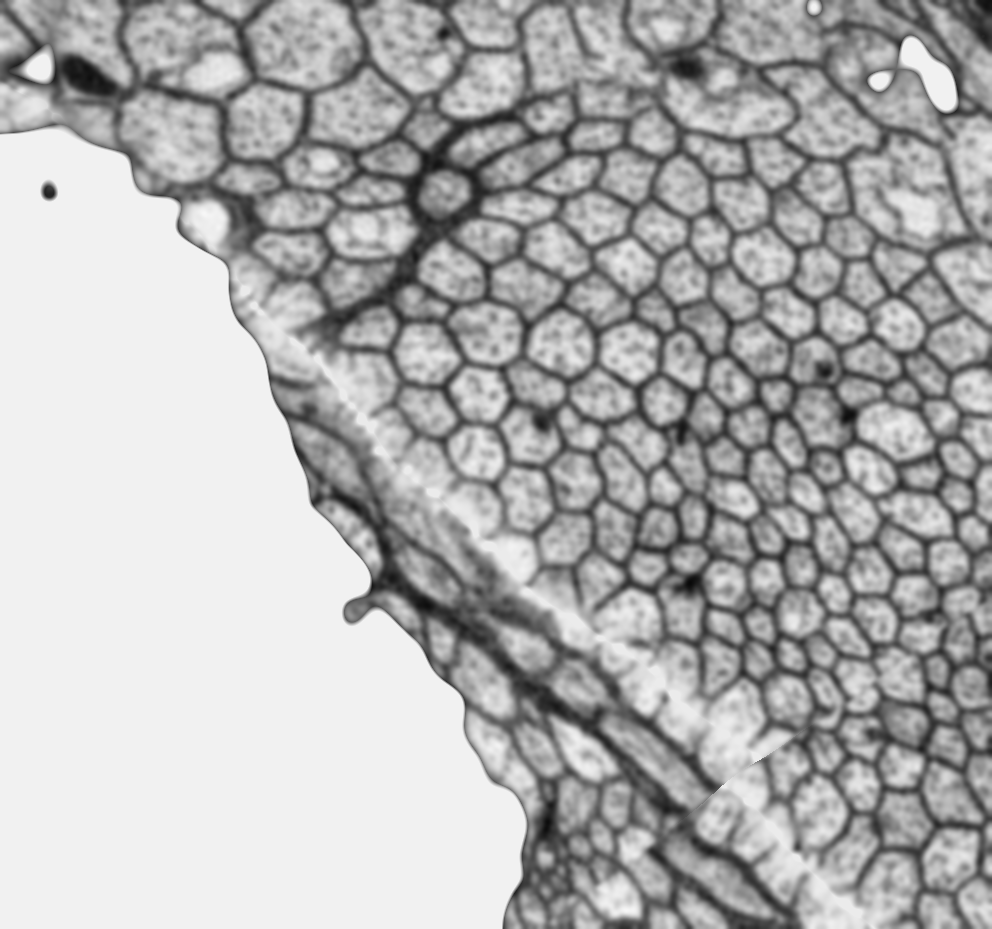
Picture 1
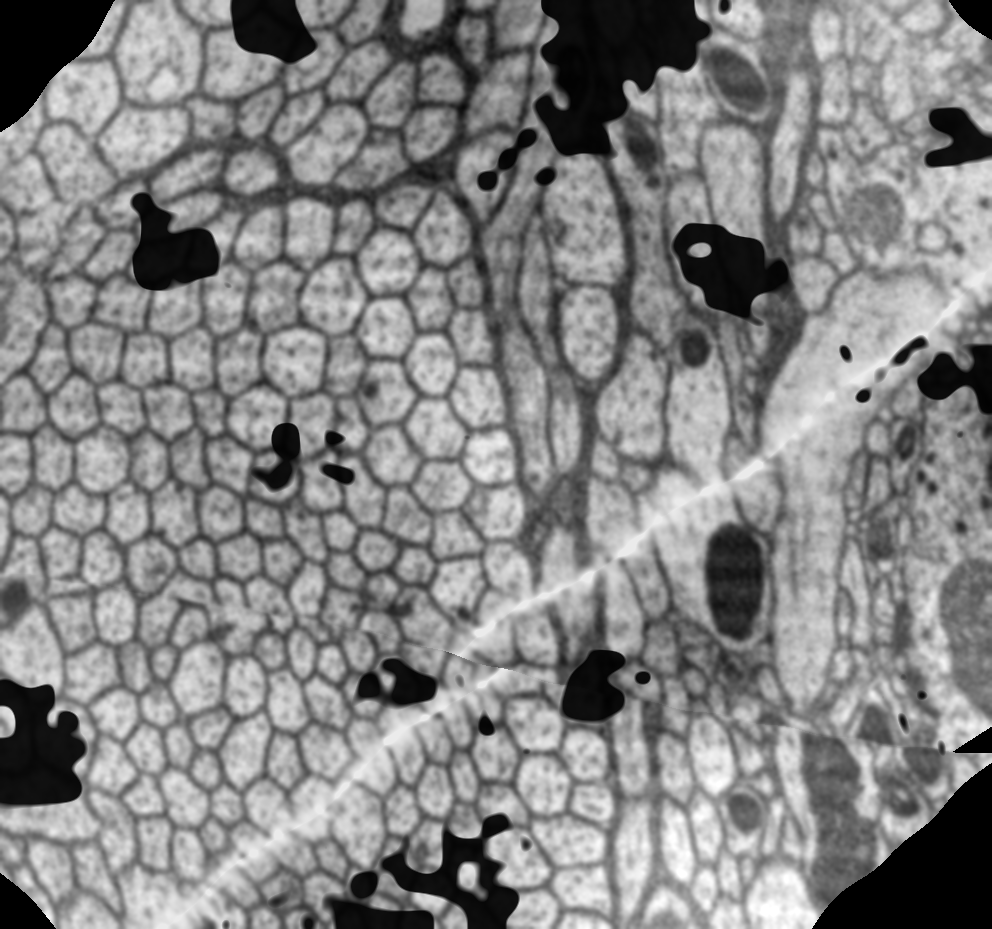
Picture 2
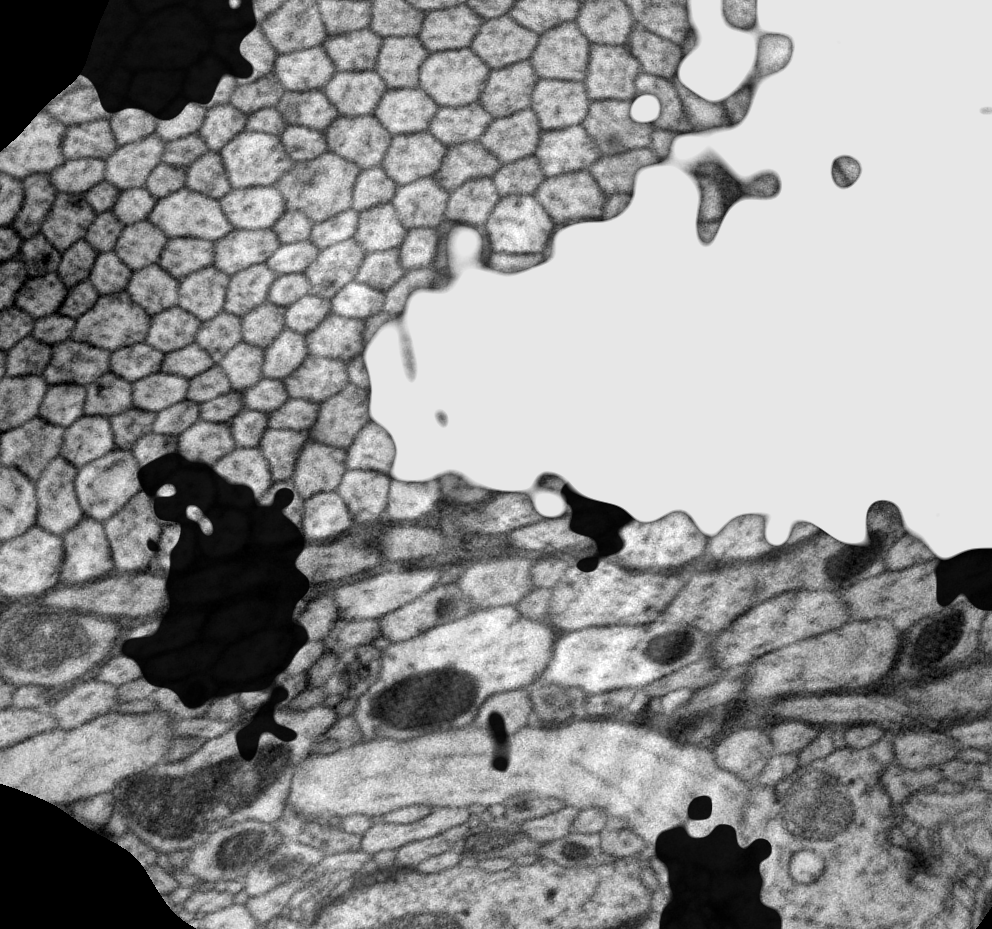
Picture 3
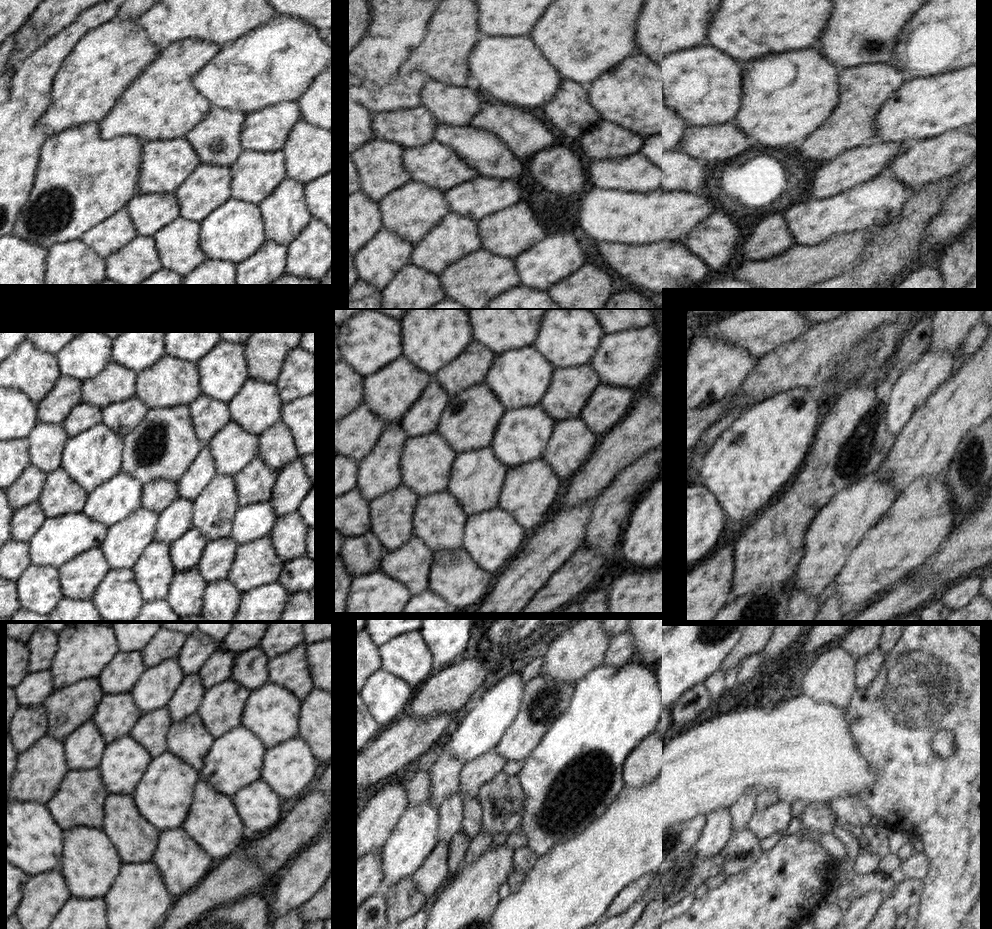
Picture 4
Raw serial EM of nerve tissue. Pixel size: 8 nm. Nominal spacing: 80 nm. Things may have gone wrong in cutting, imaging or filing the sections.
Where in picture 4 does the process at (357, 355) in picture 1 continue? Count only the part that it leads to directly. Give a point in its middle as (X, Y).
(625, 360)

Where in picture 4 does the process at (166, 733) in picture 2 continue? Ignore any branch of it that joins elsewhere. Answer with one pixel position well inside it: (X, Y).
(30, 484)

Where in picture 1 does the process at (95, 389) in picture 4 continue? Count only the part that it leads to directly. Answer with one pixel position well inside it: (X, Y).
(870, 359)

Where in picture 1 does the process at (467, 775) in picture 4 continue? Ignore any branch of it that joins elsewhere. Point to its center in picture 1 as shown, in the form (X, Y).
(576, 803)

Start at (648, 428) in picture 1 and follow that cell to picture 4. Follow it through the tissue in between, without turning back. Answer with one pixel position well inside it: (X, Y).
(354, 437)

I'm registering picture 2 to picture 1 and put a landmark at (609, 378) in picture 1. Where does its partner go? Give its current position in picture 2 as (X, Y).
(296, 411)

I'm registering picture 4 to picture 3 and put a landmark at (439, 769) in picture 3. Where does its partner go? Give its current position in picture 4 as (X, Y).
(621, 850)

